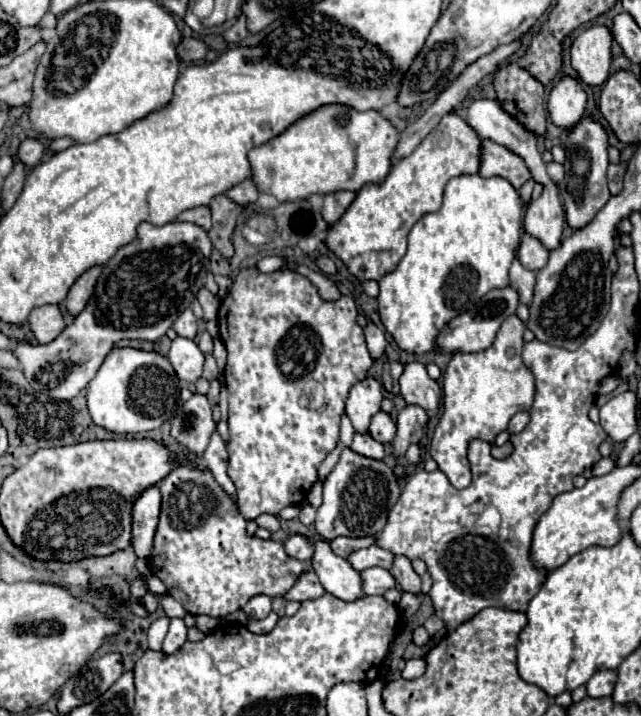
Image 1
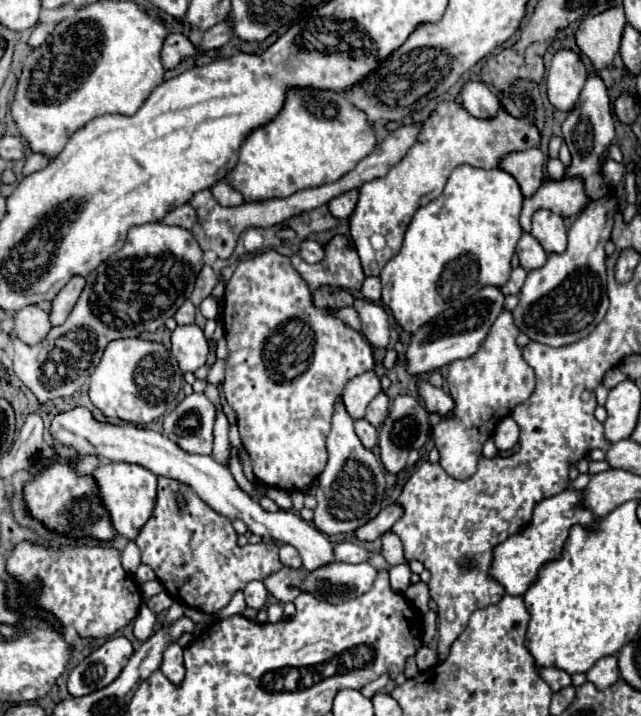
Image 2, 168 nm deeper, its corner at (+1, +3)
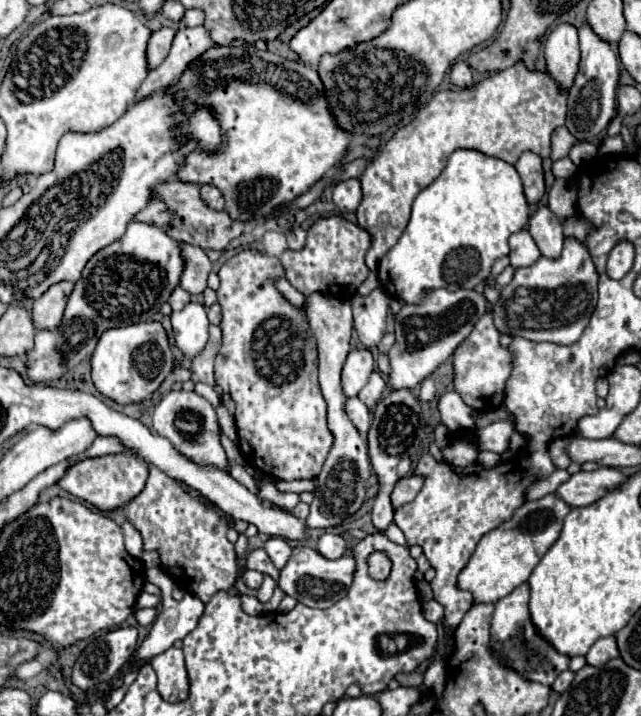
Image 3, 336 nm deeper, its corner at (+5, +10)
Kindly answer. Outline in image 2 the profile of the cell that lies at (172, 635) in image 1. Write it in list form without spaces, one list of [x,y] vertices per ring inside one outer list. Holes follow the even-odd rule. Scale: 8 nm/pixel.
[[[172,643],[170,647],[166,647],[164,651],[164,663],[160,669],[176,687],[184,681],[184,661],[182,661],[182,647],[178,643]]]

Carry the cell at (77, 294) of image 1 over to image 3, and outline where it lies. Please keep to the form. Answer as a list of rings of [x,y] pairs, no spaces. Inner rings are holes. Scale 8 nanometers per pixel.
[[[58,282],[54,284],[54,288],[48,288],[32,306],[32,318],[34,318],[34,324],[38,330],[46,328],[46,330],[54,330],[60,320],[62,320],[62,314],[64,314],[64,306],[66,306],[66,300],[72,292],[74,284],[70,282]]]

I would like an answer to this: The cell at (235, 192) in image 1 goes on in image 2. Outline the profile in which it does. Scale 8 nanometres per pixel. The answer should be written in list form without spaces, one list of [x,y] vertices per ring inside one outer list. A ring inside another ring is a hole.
[[[218,181],[216,185],[212,185],[210,191],[212,191],[214,199],[216,199],[220,205],[224,205],[224,207],[236,207],[236,205],[242,205],[242,203],[244,203],[242,195],[240,195],[236,189],[232,189],[226,181]]]

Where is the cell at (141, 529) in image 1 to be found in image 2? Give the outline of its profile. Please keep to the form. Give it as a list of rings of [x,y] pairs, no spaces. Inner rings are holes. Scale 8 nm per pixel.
[[[102,461],[102,465],[98,469],[94,469],[92,479],[98,487],[102,507],[110,513],[110,521],[112,521],[114,531],[118,535],[128,537],[128,539],[134,539],[134,535],[138,535],[142,523],[146,523],[146,519],[150,519],[150,515],[154,511],[156,475],[140,465]]]

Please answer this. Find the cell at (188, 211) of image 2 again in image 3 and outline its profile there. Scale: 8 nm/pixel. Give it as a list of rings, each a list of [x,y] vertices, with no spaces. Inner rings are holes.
[[[152,200],[142,212],[138,212],[134,216],[134,220],[156,224],[156,226],[168,226],[170,220],[172,220],[172,216],[174,214],[166,208],[166,204],[162,204],[162,200]]]

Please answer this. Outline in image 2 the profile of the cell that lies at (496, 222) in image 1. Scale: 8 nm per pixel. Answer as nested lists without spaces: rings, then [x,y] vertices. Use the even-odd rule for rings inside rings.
[[[458,165],[452,171],[442,195],[416,211],[406,229],[400,253],[392,257],[380,271],[382,303],[394,313],[398,325],[402,325],[408,333],[414,333],[422,323],[428,323],[434,319],[434,315],[450,307],[452,299],[460,295],[470,297],[474,291],[480,291],[488,285],[504,285],[512,271],[510,259],[522,235],[522,227],[518,223],[522,201],[524,195],[518,187],[518,181],[510,173],[502,169],[486,171],[470,165]]]

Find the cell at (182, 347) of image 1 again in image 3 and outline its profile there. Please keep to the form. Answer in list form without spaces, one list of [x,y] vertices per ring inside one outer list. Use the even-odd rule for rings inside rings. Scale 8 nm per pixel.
[[[190,302],[184,310],[172,312],[172,330],[176,338],[176,346],[186,358],[198,356],[208,340],[208,318],[206,308],[198,302]]]

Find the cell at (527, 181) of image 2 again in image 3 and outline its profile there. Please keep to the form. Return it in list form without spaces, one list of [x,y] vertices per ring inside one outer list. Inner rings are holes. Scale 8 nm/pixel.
[[[522,152],[518,162],[514,164],[518,170],[522,184],[524,184],[524,194],[530,204],[540,202],[544,196],[544,174],[542,174],[542,158],[534,152]]]

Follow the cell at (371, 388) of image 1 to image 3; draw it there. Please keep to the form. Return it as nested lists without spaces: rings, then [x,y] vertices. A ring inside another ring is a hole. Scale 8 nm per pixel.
[[[352,350],[342,368],[342,388],[348,398],[358,396],[366,386],[366,380],[374,372],[374,360],[368,350]]]

